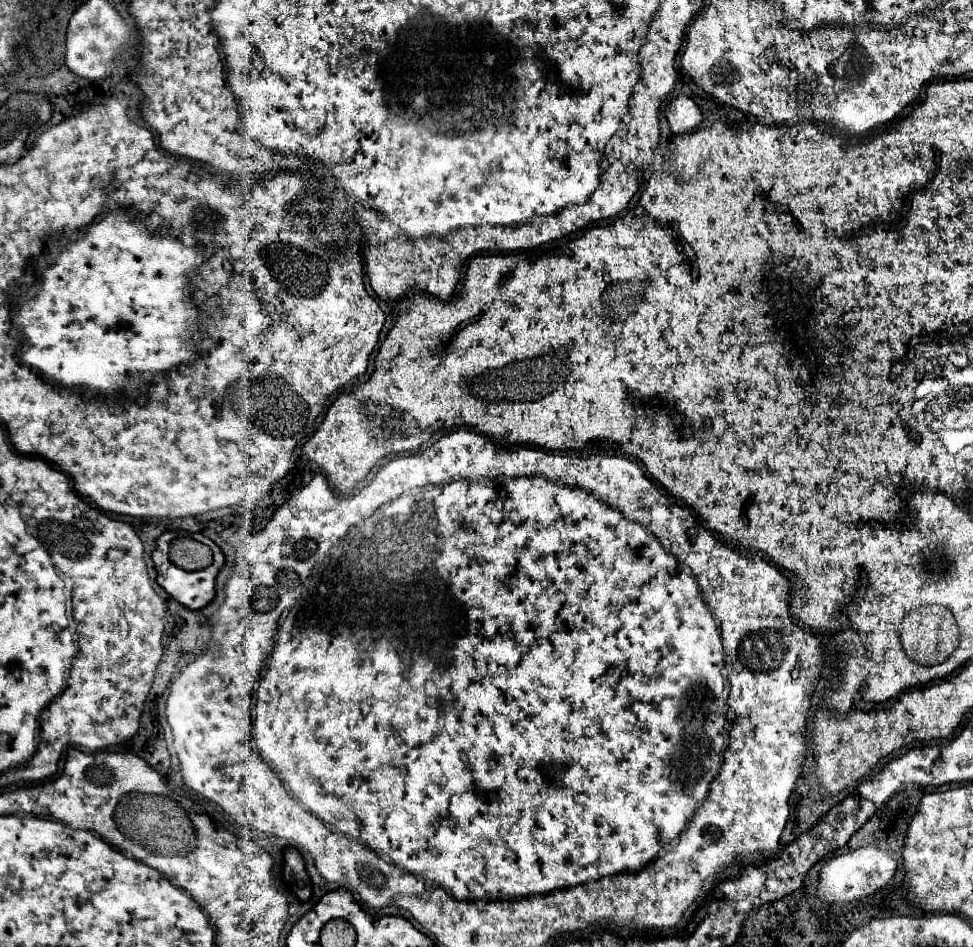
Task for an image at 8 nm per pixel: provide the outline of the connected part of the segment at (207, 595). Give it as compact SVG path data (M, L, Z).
M166 531L156 539L158 547L152 553L152 561L158 571L158 583L184 607L202 609L214 599L216 575L224 565L224 555L216 547L216 561L210 567L200 571L184 571L168 559L168 543L174 535L176 531Z

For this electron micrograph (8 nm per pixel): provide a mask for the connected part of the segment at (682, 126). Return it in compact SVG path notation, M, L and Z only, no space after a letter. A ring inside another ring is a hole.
M686 95L674 97L666 107L666 119L670 123L672 133L690 133L702 123L700 107Z

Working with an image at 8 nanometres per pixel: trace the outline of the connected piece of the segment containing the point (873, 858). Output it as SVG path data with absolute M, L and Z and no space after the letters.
M860 847L846 855L832 857L824 863L822 871L818 873L818 887L816 897L822 905L836 905L848 903L854 899L862 899L884 887L896 873L896 859L890 851L882 851L878 847Z

